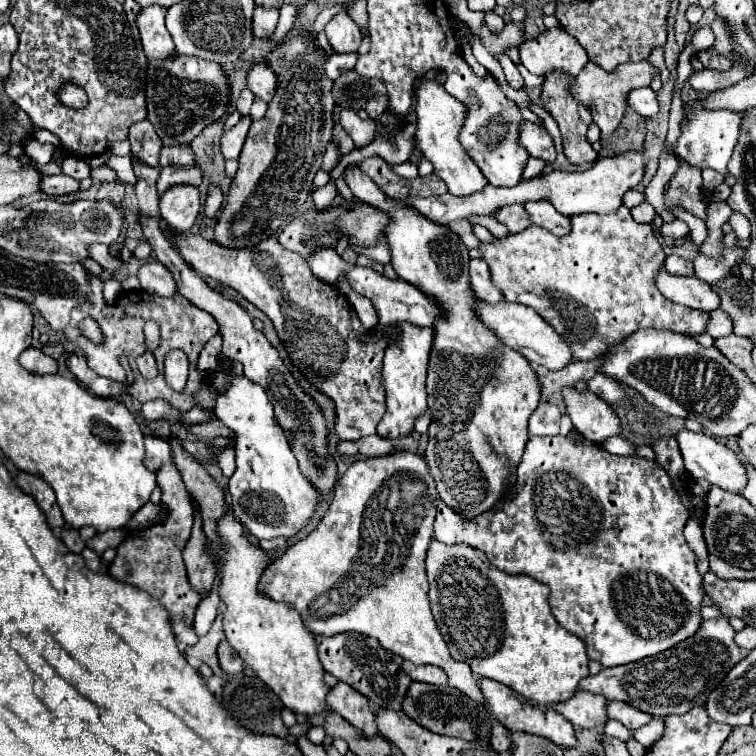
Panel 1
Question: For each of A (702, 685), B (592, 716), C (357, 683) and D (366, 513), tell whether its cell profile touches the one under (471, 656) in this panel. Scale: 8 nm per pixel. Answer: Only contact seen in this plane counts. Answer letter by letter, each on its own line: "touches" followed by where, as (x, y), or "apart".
A: touches (580, 679)
B: touches (566, 699)
C: apart
D: touches (434, 618)

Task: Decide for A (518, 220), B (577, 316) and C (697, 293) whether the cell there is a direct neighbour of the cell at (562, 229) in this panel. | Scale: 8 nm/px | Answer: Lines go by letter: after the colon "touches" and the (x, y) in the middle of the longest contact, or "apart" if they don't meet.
A: touches (528, 213)
B: touches (553, 232)
C: apart

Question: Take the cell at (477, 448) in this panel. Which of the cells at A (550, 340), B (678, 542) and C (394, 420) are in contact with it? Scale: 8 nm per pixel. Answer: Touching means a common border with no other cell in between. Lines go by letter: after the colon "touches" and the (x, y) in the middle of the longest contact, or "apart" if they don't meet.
A: touches (501, 338)
B: touches (485, 510)
C: touches (426, 369)

